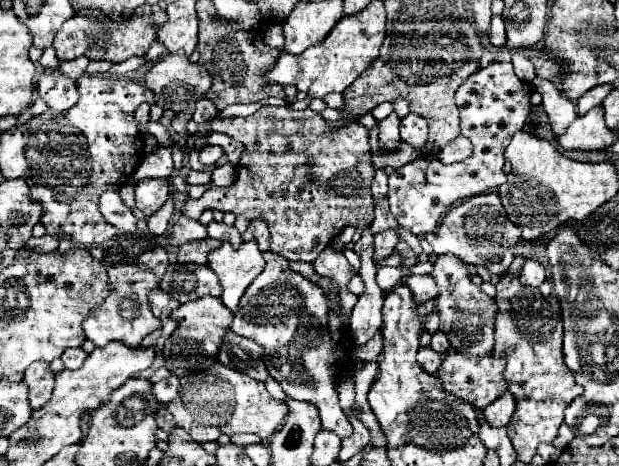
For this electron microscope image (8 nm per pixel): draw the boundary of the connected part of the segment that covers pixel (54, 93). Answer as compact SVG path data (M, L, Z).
M45 68L37 82L39 96L47 102L47 106L55 112L67 112L79 100L77 84L59 68Z

